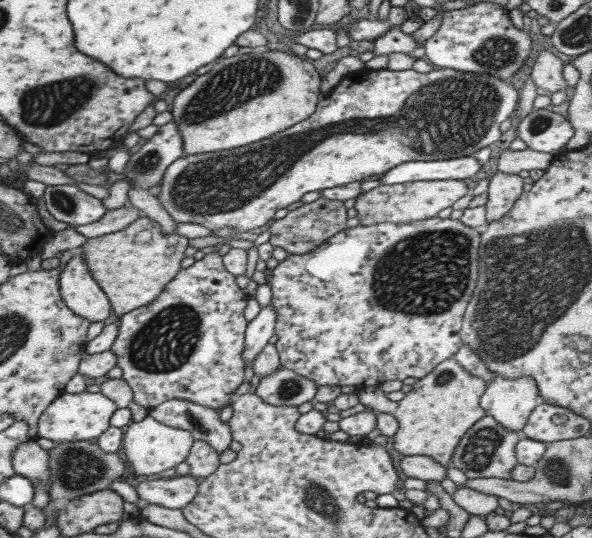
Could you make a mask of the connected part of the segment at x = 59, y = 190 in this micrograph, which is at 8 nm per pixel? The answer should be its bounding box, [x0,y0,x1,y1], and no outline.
[42,185,106,227]

